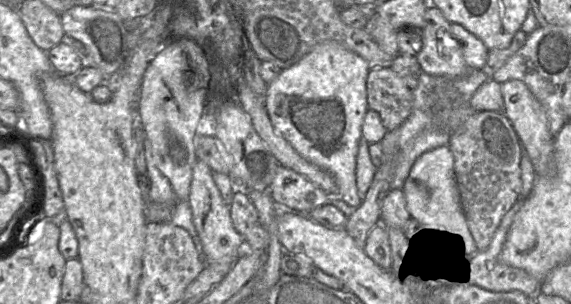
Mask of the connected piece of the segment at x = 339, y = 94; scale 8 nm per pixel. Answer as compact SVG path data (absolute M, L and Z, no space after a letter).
M325 42L315 46L309 53L303 56L294 65L286 69L282 69L280 75L268 84L265 97L265 108L275 131L284 139L286 139L302 157L304 157L306 160L313 163L314 165L329 172L334 177L337 183L338 196L348 205L353 207L359 207L362 203L362 198L358 193L356 185L356 157L358 153L359 141L362 137L362 124L364 116L369 109L366 91L366 82L369 71L370 68L367 62L359 55L349 51L340 44L334 42Z

